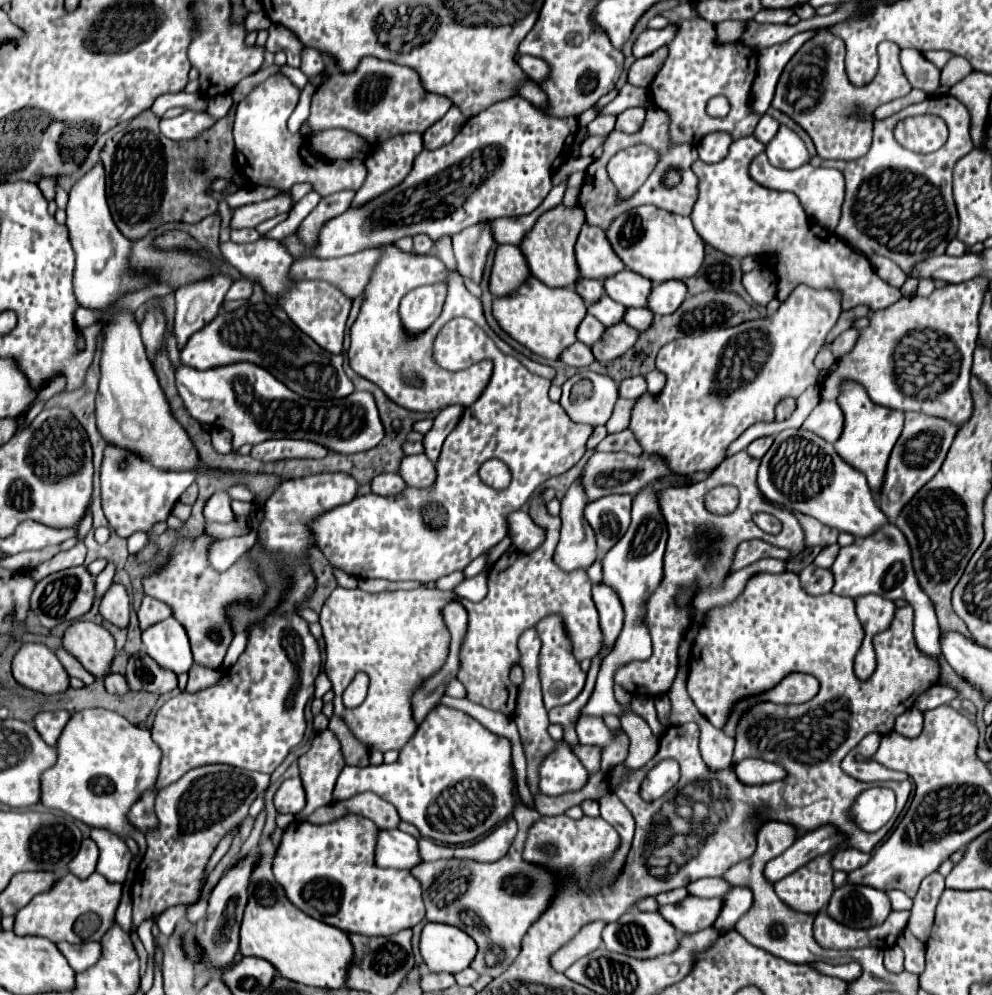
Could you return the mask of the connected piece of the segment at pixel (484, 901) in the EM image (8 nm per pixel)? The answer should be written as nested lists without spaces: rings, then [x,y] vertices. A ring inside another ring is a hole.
[[[518,806],[512,814],[518,822],[518,834],[510,852],[496,862],[474,862],[474,860],[438,860],[422,862],[412,868],[412,874],[420,880],[426,902],[426,918],[430,922],[444,922],[470,934],[478,944],[476,960],[470,964],[478,974],[492,978],[500,976],[516,960],[522,934],[528,932],[532,922],[548,910],[556,898],[562,878],[546,866],[524,862],[522,850],[526,834],[542,814],[536,808]]]

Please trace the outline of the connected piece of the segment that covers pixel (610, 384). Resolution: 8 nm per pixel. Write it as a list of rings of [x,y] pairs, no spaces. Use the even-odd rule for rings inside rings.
[[[582,372],[582,374],[576,374],[576,376],[572,376],[570,380],[564,382],[560,404],[562,404],[562,408],[566,410],[566,414],[570,416],[572,422],[600,426],[600,424],[608,422],[616,400],[618,400],[618,386],[616,386],[616,382],[612,378],[608,378],[604,374],[596,374],[596,372]],[[582,378],[592,380],[594,394],[588,400],[574,402],[570,398],[570,390]]]

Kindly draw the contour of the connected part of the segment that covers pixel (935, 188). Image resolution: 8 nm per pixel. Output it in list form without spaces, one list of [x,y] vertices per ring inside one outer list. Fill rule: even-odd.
[[[942,94],[928,96],[924,102],[906,106],[884,120],[874,120],[874,138],[866,156],[852,162],[812,158],[810,164],[836,168],[846,178],[846,198],[842,204],[840,222],[836,226],[836,236],[844,242],[848,240],[858,254],[864,254],[866,258],[872,254],[886,256],[894,260],[906,274],[912,274],[920,260],[928,256],[942,256],[948,242],[956,238],[958,210],[952,194],[952,168],[958,158],[970,152],[970,148],[970,112],[954,96]],[[914,114],[936,114],[944,118],[950,136],[942,150],[936,150],[934,154],[916,154],[908,152],[894,140],[894,124]],[[938,210],[942,210],[940,216],[944,216],[944,222],[940,228],[938,222],[936,226],[928,226],[928,220],[932,220]]]

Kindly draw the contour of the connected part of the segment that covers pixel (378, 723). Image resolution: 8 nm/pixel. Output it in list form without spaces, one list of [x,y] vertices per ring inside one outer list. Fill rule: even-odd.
[[[338,586],[320,612],[320,626],[324,630],[326,640],[326,664],[324,672],[332,682],[334,698],[334,714],[340,716],[354,738],[358,738],[370,750],[401,750],[418,730],[412,712],[412,696],[422,684],[434,676],[448,658],[450,632],[444,624],[444,616],[436,614],[436,588],[418,588],[418,590],[396,590],[396,592],[380,592],[370,594],[360,588],[348,590]],[[356,672],[366,672],[370,676],[368,696],[358,708],[346,708],[342,704],[342,692],[352,682]]]

